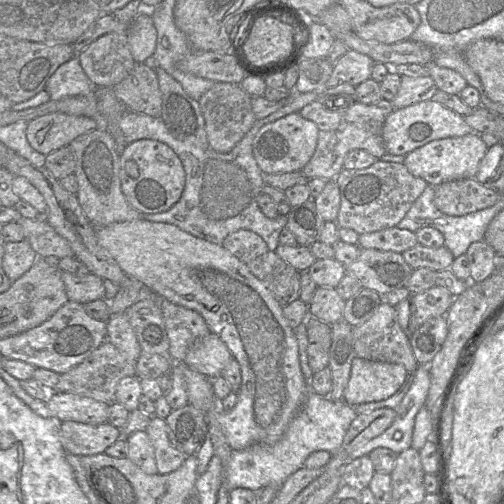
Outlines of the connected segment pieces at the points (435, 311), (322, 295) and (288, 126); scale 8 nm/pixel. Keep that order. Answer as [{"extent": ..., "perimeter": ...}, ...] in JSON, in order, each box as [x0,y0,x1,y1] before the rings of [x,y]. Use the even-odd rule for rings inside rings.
[{"extent":[409,286,455,333],"perimeter":[[[434,286],[424,292],[412,294],[409,333],[415,332],[427,320],[445,316],[455,297],[444,287]]]},{"extent":[308,287,345,325],"perimeter":[[[317,287],[308,304],[309,315],[332,325],[343,320],[345,302],[335,288]]]},{"extent":[252,113,317,174],"perimeter":[[[291,113],[264,125],[257,132],[252,148],[254,158],[263,174],[283,174],[302,171],[314,155],[317,143],[317,125],[299,113]]]}]

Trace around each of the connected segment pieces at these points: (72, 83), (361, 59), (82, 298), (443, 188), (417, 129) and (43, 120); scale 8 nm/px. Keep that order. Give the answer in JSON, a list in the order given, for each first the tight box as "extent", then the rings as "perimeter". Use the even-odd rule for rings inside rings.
[{"extent":[46,56,93,100],"perimeter":[[[77,56],[60,65],[46,83],[50,100],[93,94],[93,84],[82,69]]]},{"extent":[326,50,375,88],"perimeter":[[[348,50],[334,64],[332,74],[326,82],[326,88],[333,88],[339,84],[358,86],[371,78],[375,62],[367,55],[354,50]]]},{"extent":[61,271,104,304],"perimeter":[[[61,271],[61,279],[70,301],[84,304],[97,299],[104,299],[103,279],[91,272],[85,275],[75,275]]]},{"extent":[434,179,501,216],"perimeter":[[[477,179],[453,180],[435,186],[434,205],[449,216],[464,216],[493,206],[501,194]]]},{"extent":[382,100,472,156],"perimeter":[[[425,100],[404,108],[394,109],[383,124],[382,138],[386,154],[406,156],[431,141],[461,137],[472,132],[472,128],[465,122],[464,116],[435,100]]]},{"extent":[26,113,97,156],"perimeter":[[[51,113],[30,121],[26,138],[34,150],[47,156],[96,128],[97,122],[92,117]]]}]

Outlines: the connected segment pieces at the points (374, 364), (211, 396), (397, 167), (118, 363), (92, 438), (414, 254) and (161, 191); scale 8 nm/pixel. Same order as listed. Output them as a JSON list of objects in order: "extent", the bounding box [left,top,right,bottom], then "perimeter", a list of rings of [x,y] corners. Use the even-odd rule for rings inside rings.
[{"extent":[343,357,409,406],"perimeter":[[[355,357],[343,401],[357,406],[386,400],[400,389],[409,374],[401,364]]]},{"extent":[96,219,306,450],"perimeter":[[[145,219],[116,222],[96,228],[96,236],[99,244],[109,252],[126,275],[136,278],[168,301],[198,312],[210,332],[221,339],[238,362],[241,385],[236,392],[236,403],[229,411],[223,410],[221,400],[215,396],[212,379],[183,363],[188,403],[200,410],[205,419],[209,412],[214,412],[233,450],[242,450],[256,443],[274,444],[281,439],[305,399],[306,381],[300,368],[298,342],[283,315],[283,307],[246,264],[222,245],[198,238],[176,225],[164,222]]]},{"extent":[335,160,428,234],"perimeter":[[[377,160],[364,169],[343,168],[335,178],[340,190],[340,209],[336,223],[360,234],[376,232],[397,224],[404,218],[428,183],[413,176],[404,163]]]},{"extent":[54,340,136,405],"perimeter":[[[105,340],[81,363],[60,375],[54,393],[73,393],[110,405],[115,401],[119,381],[127,376],[136,376],[136,362],[120,352],[111,342]]]},{"extent":[60,421,123,456],"perimeter":[[[64,421],[60,423],[60,437],[66,453],[89,456],[105,452],[123,436],[122,430],[107,421],[99,425]]]},{"extent":[402,244,454,271],"perimeter":[[[420,244],[402,253],[404,260],[413,269],[429,268],[434,271],[450,269],[454,256],[445,246],[429,248]]]},{"extent":[120,139,186,214],"perimeter":[[[140,139],[129,143],[120,153],[121,189],[127,202],[134,209],[155,214],[167,211],[180,199],[186,175],[178,155],[165,143]]]}]

